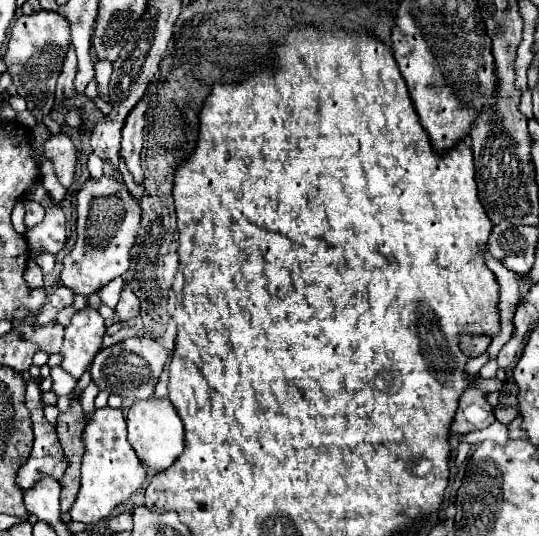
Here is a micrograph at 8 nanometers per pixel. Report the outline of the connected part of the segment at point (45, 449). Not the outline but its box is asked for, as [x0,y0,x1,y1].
[17,379,67,491]

